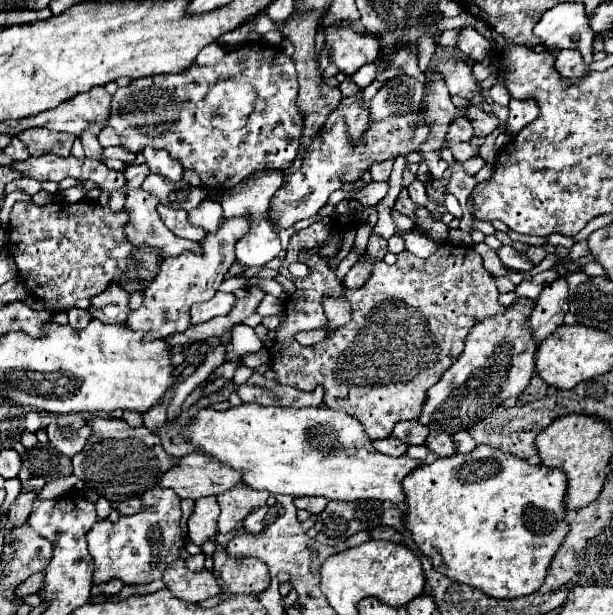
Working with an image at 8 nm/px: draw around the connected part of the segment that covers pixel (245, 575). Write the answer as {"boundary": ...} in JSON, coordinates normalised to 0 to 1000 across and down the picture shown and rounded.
{"boundary":[[[354,885],[351,891],[347,930],[364,953],[367,972],[390,966],[423,966],[439,953],[439,927],[432,914],[426,914],[423,907],[383,911],[361,885]]]}

